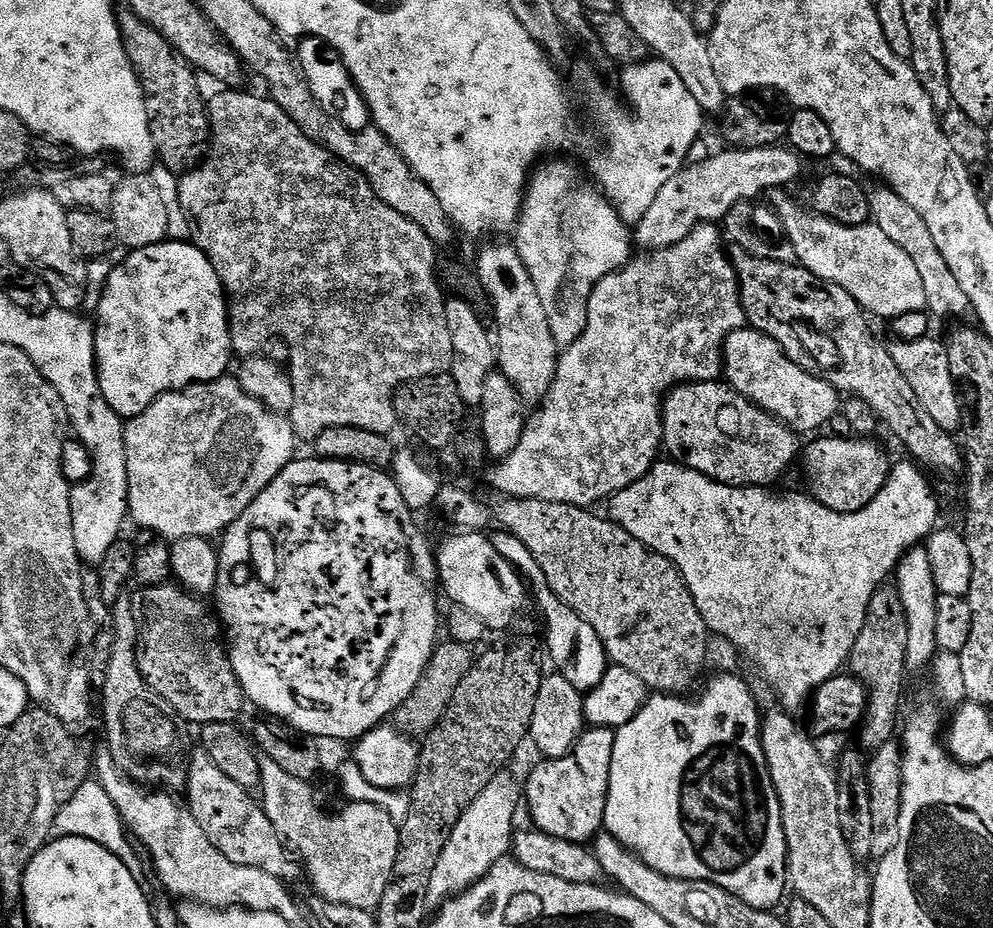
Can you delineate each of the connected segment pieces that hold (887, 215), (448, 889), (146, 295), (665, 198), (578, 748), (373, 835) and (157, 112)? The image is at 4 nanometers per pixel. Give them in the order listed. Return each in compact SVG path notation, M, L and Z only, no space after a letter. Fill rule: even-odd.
M887 186L879 187L868 192L871 221L885 233L888 239L904 249L909 254L910 259L913 260L916 270L922 278L923 288L921 293L922 298L926 300L927 306L925 305L925 307L929 310L929 313L934 316L935 314L946 313L954 316L968 314L971 309L970 302L966 298L966 294L962 292L954 274L950 272L946 260L939 253L934 238L931 237L930 230L927 229L922 216L897 192Z
M501 769L487 783L486 789L478 794L478 798L464 809L462 817L448 834L448 841L443 847L440 866L432 876L432 892L430 904L441 907L453 896L459 895L465 889L472 887L481 877L503 859L510 851L516 826L514 820L518 806L522 804L522 786L516 782L509 769Z
M163 242L145 248L138 248L127 253L122 269L114 270L106 285L106 292L102 298L99 311L94 316L95 339L96 339L96 370L100 378L102 394L106 402L117 414L123 418L140 416L152 405L162 394L177 392L179 388L189 388L192 384L209 384L212 380L219 380L221 376L229 371L228 359L234 356L231 338L228 334L222 336L204 336L204 316L196 305L196 300L204 296L204 292L212 292L221 287L220 279L216 277L214 266L208 260L208 255L200 251L195 244L170 244Z
M769 144L760 148L726 148L726 151L720 152L706 160L686 166L674 178L662 186L658 196L654 198L654 203L647 210L637 225L637 242L644 248L643 251L653 252L669 248L670 245L676 245L686 238L700 224L719 223L723 221L726 215L734 206L742 203L749 203L755 200L760 194L784 188L788 183L794 181L802 172L803 159L793 149L777 144Z
M589 731L583 733L573 747L572 752L560 758L543 759L529 774L524 782L524 798L526 808L535 822L533 824L539 831L550 834L551 837L566 838L567 841L587 843L596 832L603 827L603 816L609 784L606 759L609 755L609 744L598 744L598 735Z
M267 758L259 761L259 771L264 813L281 837L300 851L299 859L306 869L306 880L308 876L312 883L311 891L330 902L376 910L398 862L400 830L397 821L392 821L391 814L383 812L378 805L367 802L345 803L341 812L331 816L320 809L309 781L286 774L278 762Z
M124 10L117 15L124 49L135 68L147 102L147 116L157 157L174 176L181 176L200 166L211 141L211 119L200 92L197 71L169 42L135 13Z

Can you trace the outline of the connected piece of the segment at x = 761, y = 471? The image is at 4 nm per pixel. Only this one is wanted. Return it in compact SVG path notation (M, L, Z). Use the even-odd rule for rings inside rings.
M711 380L673 388L662 401L662 421L663 451L677 464L698 470L719 484L772 486L798 460L797 433L724 382Z

